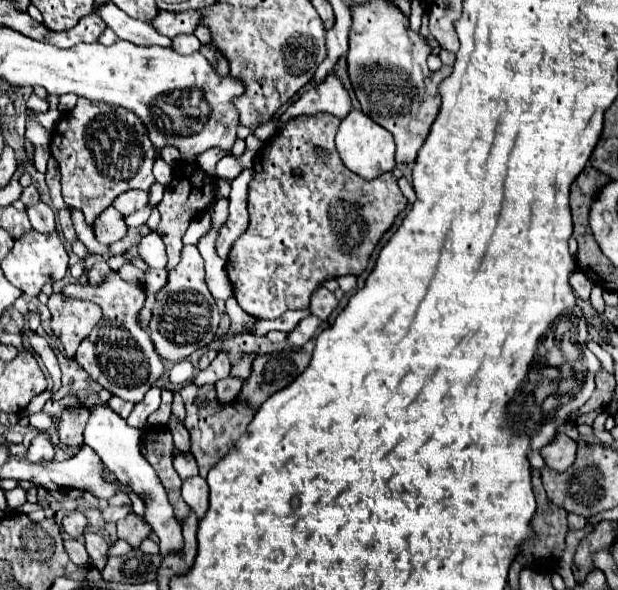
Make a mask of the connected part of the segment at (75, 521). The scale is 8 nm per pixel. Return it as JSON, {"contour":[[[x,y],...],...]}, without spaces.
{"contour":[[[76,510],[76,512],[70,512],[64,520],[62,520],[62,526],[64,530],[72,536],[72,538],[78,538],[78,534],[84,534],[84,530],[88,528],[88,518],[84,516],[84,512]]]}

